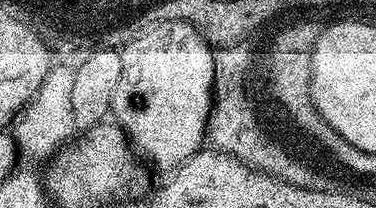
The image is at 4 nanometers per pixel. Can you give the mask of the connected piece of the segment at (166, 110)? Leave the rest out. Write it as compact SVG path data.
M165 25L161 29L154 30L153 33L142 35L138 41L131 43L131 46L127 47L126 55L120 57L121 78L117 83L116 93L111 102L111 115L113 116L114 122L123 128L124 135L127 136L132 148L134 148L140 156L143 154L145 158L152 159L157 166L167 167L166 169L179 167L184 161L190 159L196 151L200 150L205 143L207 117L211 111L207 107L206 97L211 81L211 60L210 55L207 54L206 47L203 47L203 43L199 42L199 39L196 38L195 32L191 30L191 27Z

